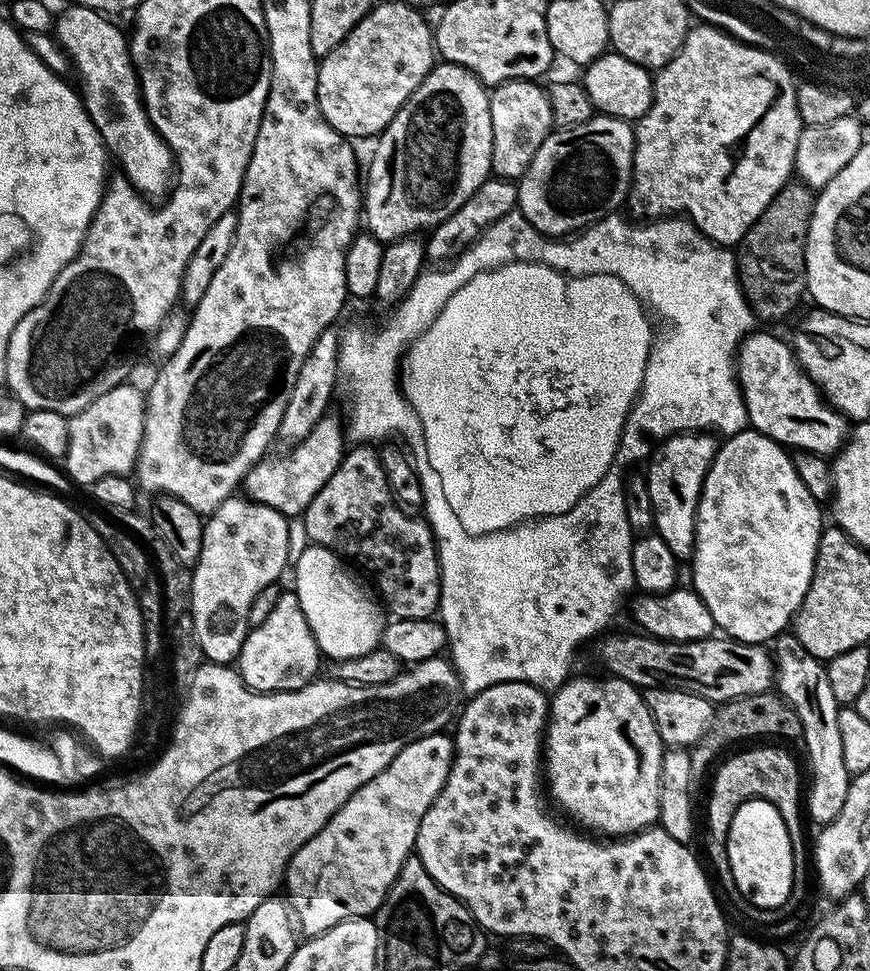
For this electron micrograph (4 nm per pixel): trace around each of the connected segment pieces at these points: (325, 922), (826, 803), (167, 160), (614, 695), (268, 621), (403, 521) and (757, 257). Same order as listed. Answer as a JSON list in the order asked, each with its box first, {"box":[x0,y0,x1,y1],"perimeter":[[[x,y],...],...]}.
[{"box":[283,731,453,937],"perimeter":[[[443,731],[410,740],[404,748],[370,782],[358,789],[346,803],[331,816],[314,838],[310,838],[294,855],[284,874],[283,887],[288,887],[286,899],[292,909],[295,923],[305,937],[317,936],[338,922],[355,916],[371,917],[387,898],[398,870],[416,846],[418,826],[430,810],[434,798],[442,790],[452,765],[453,737]]]},{"box":[774,634,850,825],"perimeter":[[[781,634],[776,637],[774,663],[775,687],[802,722],[802,744],[808,747],[808,760],[812,763],[812,789],[809,792],[807,789],[806,792],[807,815],[812,815],[817,820],[817,825],[828,825],[842,810],[850,781],[846,762],[842,758],[842,737],[838,730],[841,705],[837,704],[834,693],[830,690],[827,667],[804,649],[795,634]]]},{"box":[54,3,174,202],"perimeter":[[[76,3],[69,6],[61,16],[59,13],[55,17],[54,35],[70,58],[75,79],[80,79],[78,91],[80,99],[84,101],[86,114],[90,114],[90,122],[94,122],[109,157],[115,163],[116,160],[120,163],[119,171],[132,183],[133,190],[149,202],[163,201],[174,184],[174,157],[144,109],[144,100],[140,96],[140,80],[136,77],[136,68],[132,65],[132,56],[128,52],[129,37],[105,13]]]},{"box":[542,675,665,838],"perimeter":[[[573,675],[565,680],[563,686],[555,689],[550,696],[548,718],[544,730],[544,743],[542,745],[542,776],[546,781],[547,795],[551,799],[553,796],[560,803],[560,808],[569,816],[569,818],[567,817],[569,821],[577,820],[577,822],[572,822],[575,822],[581,829],[587,830],[589,833],[599,834],[604,838],[623,838],[631,836],[633,832],[643,832],[644,829],[653,827],[660,818],[660,767],[662,766],[665,749],[660,743],[660,735],[654,726],[652,715],[646,706],[641,689],[630,682],[615,678],[591,680],[588,676],[575,676]]]},{"box":[238,590,320,692],"perimeter":[[[284,590],[278,602],[274,602],[274,610],[270,610],[262,623],[255,625],[244,639],[238,671],[254,692],[296,692],[317,679],[320,660],[320,647],[306,622],[306,614],[302,614],[295,591]]]},{"box":[302,446,440,620],"perimeter":[[[352,446],[345,451],[338,470],[330,474],[330,482],[314,494],[314,502],[305,510],[302,523],[305,537],[311,543],[321,544],[349,561],[357,560],[368,572],[376,572],[380,579],[379,599],[395,619],[427,620],[437,615],[440,607],[438,541],[427,519],[405,512],[394,502],[375,447]]]},{"box":[735,182,814,321],"perimeter":[[[789,182],[782,186],[782,190],[778,190],[778,194],[774,194],[774,198],[770,202],[770,206],[766,206],[766,210],[762,210],[762,214],[758,214],[758,218],[750,226],[750,230],[746,230],[746,234],[741,238],[739,244],[735,245],[736,254],[736,273],[740,279],[740,285],[744,291],[746,302],[752,308],[752,314],[757,321],[764,320],[784,320],[796,307],[800,304],[800,299],[805,299],[806,289],[808,286],[808,275],[806,274],[806,242],[808,241],[808,227],[812,221],[812,206],[814,203],[813,189],[808,188],[805,184],[799,182]]]}]

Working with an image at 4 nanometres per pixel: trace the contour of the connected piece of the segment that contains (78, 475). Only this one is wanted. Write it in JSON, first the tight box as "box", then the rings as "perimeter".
{"box":[62,382,145,486],"perimeter":[[[125,382],[114,390],[106,390],[102,398],[94,398],[90,406],[71,416],[62,468],[73,485],[90,486],[103,476],[128,476],[135,469],[144,433],[145,403],[145,393],[139,392],[132,382]]]}

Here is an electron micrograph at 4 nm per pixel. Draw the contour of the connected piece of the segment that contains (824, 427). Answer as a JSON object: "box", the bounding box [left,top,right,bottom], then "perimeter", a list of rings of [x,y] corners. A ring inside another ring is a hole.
{"box":[735,330,850,458],"perimeter":[[[753,330],[748,333],[748,337],[740,343],[735,359],[736,379],[740,382],[740,393],[748,411],[749,425],[755,431],[761,432],[763,436],[777,440],[784,445],[785,449],[799,450],[801,453],[825,458],[835,457],[850,435],[849,421],[824,399],[824,393],[817,388],[815,382],[808,377],[808,373],[796,361],[795,351],[790,347],[789,341],[779,340],[778,337],[771,336],[768,332],[760,331]]]}

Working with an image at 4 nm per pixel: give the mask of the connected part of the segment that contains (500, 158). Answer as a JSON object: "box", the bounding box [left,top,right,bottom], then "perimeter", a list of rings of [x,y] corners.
{"box":[490,80,554,181],"perimeter":[[[507,80],[504,84],[495,85],[490,92],[490,126],[494,130],[494,146],[492,147],[492,170],[497,177],[519,181],[524,171],[530,166],[538,146],[553,131],[554,121],[547,91],[539,88],[536,80]]]}

